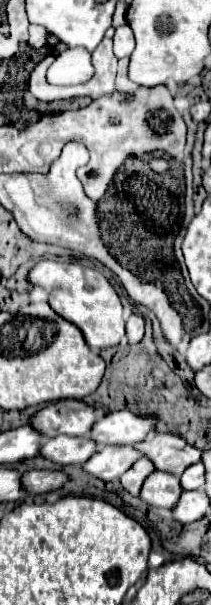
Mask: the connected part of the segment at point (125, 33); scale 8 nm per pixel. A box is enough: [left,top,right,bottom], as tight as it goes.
[114,23,134,59]

